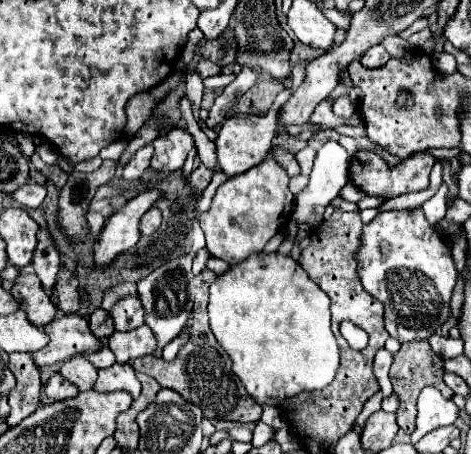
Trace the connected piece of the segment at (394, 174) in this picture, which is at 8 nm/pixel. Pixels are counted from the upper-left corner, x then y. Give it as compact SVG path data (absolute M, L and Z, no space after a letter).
M357 151L351 157L351 163L349 163L349 177L351 177L351 183L357 189L361 189L363 193L367 193L371 197L389 199L389 197L397 197L397 195L403 195L403 193L413 193L413 191L427 189L429 187L429 173L431 173L431 167L435 165L435 161L437 159L429 151L421 151L421 153L415 153L415 155L407 157L399 165L389 167L387 161L383 161L377 153Z

